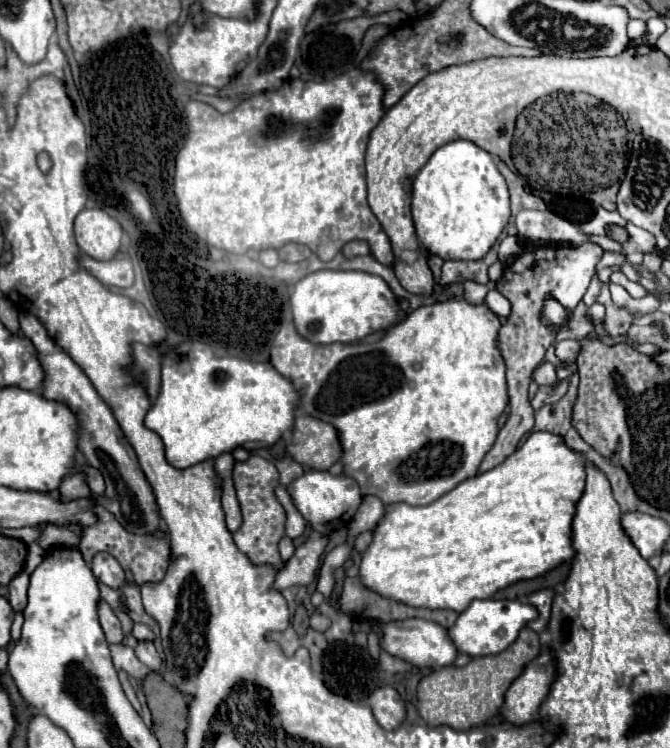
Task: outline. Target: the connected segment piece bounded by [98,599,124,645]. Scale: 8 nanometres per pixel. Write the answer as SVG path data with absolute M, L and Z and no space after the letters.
M100 599L100 605L98 605L98 615L100 615L100 625L102 625L102 629L104 629L106 641L108 641L110 645L122 643L124 633L122 633L120 621L118 621L118 617L114 615L114 611L110 609L110 605L108 605L106 601L102 601L102 599Z

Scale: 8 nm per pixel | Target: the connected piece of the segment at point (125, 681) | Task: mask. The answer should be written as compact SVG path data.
M125 671L119 672L119 679L128 700L131 702L132 706L136 709L136 711L141 715L141 704L140 702L138 702L139 700L136 696L136 692L132 687Z

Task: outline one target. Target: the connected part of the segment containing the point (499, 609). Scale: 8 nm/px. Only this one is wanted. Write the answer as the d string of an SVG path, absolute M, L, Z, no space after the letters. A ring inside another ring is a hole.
M474 599L466 611L462 611L456 623L448 629L448 637L458 649L468 657L486 657L502 653L516 637L518 631L532 619L538 617L538 611L528 603L518 601L496 601L496 599Z

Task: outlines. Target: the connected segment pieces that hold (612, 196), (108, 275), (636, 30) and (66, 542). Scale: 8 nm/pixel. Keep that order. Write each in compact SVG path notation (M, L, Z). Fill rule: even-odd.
M610 185L610 187L606 187L606 189L598 189L598 191L590 193L588 197L590 197L596 205L604 207L606 211L614 211L614 209L616 209L616 193L618 193L618 185Z
M78 255L78 263L90 273L94 275L100 283L108 285L108 287L130 287L134 283L134 269L132 269L132 261L128 257L124 259L112 259L112 261L96 261L88 255Z
M630 21L628 23L628 37L630 39L642 39L644 35L648 33L648 29L646 29L646 23L644 21Z
M48 523L46 527L42 527L40 537L38 537L38 545L48 551L52 547L76 547L80 543L80 533L70 531L66 525L54 525Z

